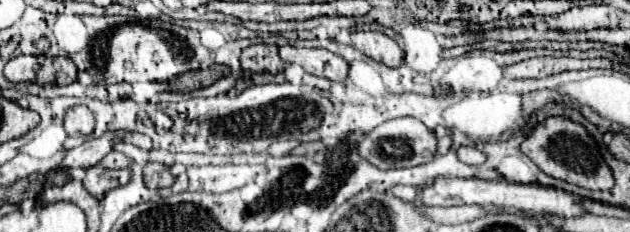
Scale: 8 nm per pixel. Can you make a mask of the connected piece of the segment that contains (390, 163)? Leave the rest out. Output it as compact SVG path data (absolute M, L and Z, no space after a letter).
M397 117L375 127L367 137L357 145L357 151L377 165L379 169L397 169L397 167L413 167L421 163L429 163L437 155L437 135L425 127L423 121L415 117Z

